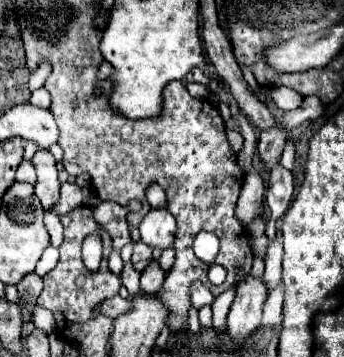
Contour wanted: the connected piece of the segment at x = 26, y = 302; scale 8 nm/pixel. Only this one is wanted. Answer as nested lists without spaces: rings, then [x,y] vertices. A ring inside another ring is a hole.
[[[26,274],[26,278],[22,278],[22,282],[16,284],[18,294],[20,294],[20,312],[22,312],[22,320],[28,324],[32,322],[32,310],[36,306],[36,298],[42,290],[42,278],[38,274]]]

